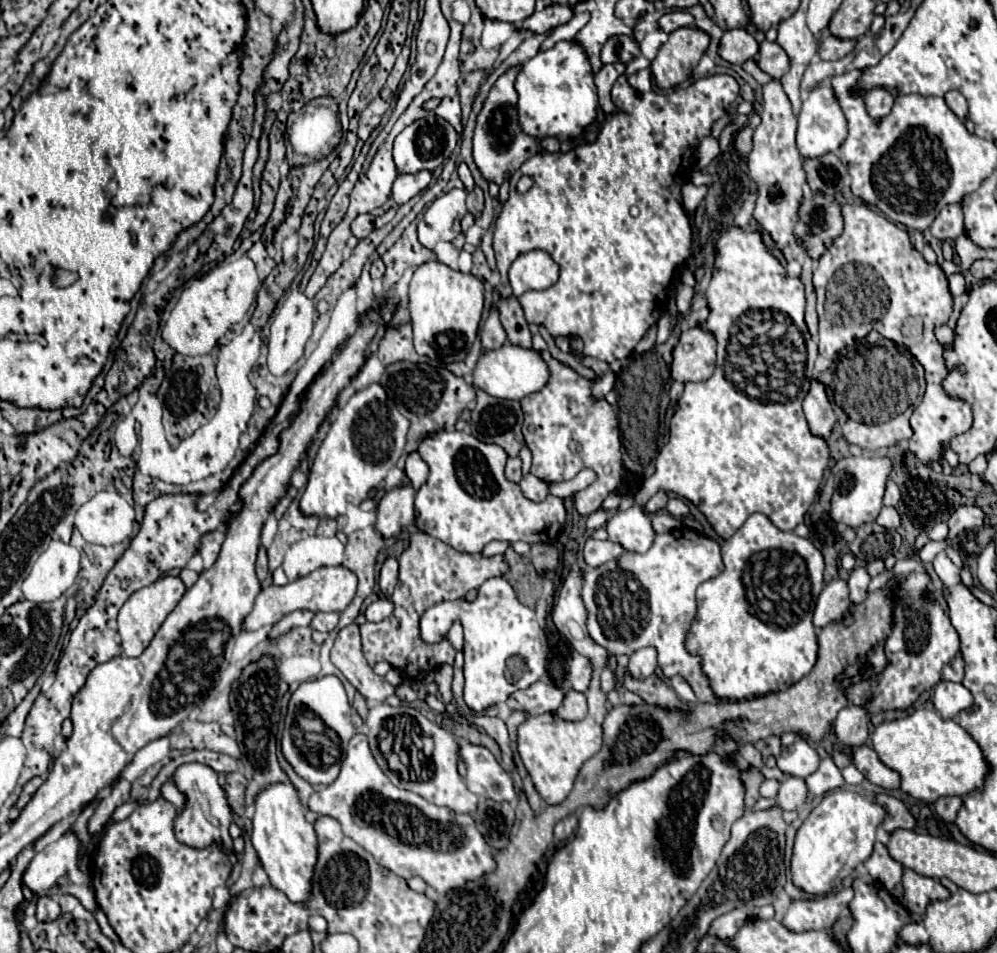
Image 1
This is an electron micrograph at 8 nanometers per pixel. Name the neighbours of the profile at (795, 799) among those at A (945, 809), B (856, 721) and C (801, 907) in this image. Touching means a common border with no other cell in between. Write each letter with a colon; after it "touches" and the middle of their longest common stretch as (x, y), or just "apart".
A: apart
B: apart
C: apart

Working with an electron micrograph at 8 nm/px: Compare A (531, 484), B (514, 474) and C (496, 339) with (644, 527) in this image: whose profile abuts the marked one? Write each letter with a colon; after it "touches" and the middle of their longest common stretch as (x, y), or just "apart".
A: apart
B: apart
C: apart

